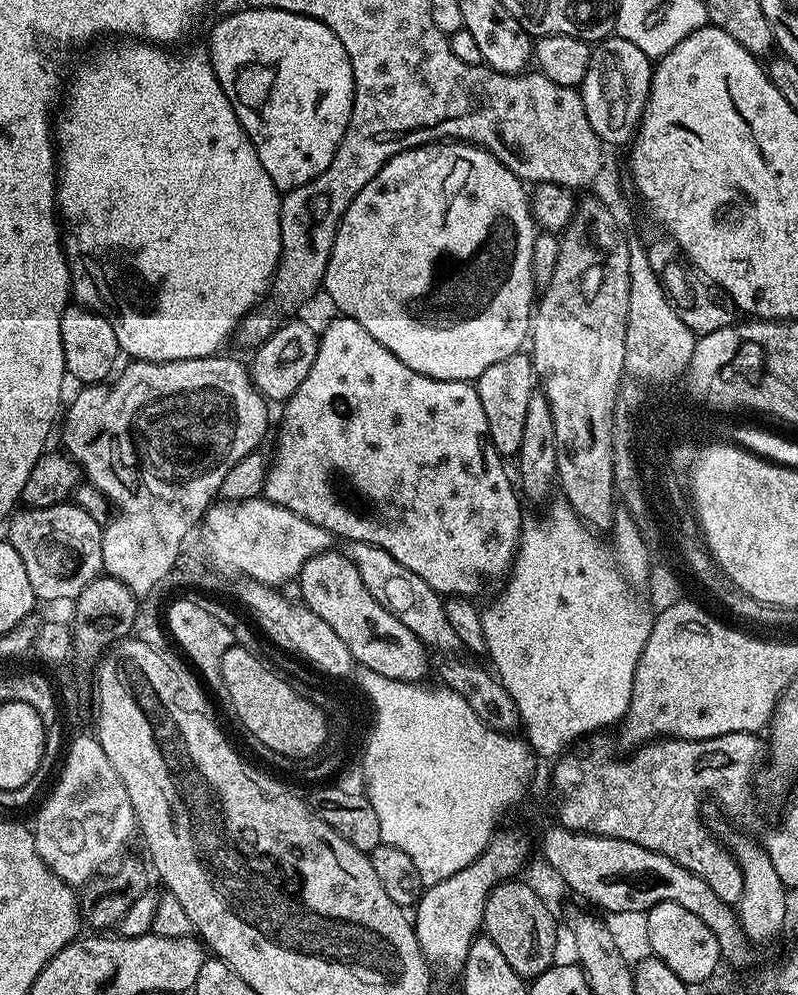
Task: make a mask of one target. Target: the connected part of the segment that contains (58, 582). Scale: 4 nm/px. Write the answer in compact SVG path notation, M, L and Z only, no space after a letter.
M75 502L20 511L13 511L7 521L6 539L18 550L18 558L26 565L37 601L75 601L85 586L101 575L103 527Z

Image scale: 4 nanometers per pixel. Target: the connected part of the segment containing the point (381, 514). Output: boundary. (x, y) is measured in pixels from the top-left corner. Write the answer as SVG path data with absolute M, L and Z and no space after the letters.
M348 316L335 318L328 324L325 332L319 333L320 345L314 358L314 366L310 366L310 374L306 374L306 382L298 386L298 390L283 405L284 417L280 420L280 433L276 436L276 460L268 466L268 477L264 479L263 499L272 504L282 506L318 526L322 526L333 537L344 539L344 542L369 544L386 550L406 570L414 570L426 586L440 593L444 598L477 598L484 592L488 580L503 581L511 573L512 562L516 559L516 547L520 544L520 500L517 485L508 477L504 469L505 461L496 447L492 445L490 430L486 426L486 414L482 411L482 402L476 393L475 383L466 380L435 380L429 376L418 374L406 366L366 326L358 326Z

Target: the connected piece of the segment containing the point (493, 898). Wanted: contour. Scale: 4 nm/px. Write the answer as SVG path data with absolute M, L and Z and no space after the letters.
M520 878L503 880L486 898L483 935L492 939L494 946L502 950L506 962L519 976L535 978L557 959L556 956L556 920L544 900Z

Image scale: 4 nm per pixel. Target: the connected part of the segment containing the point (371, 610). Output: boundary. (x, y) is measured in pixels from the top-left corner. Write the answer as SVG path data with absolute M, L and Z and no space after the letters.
M336 551L319 552L305 562L298 577L299 599L314 614L318 614L322 622L327 622L330 630L334 630L334 634L338 634L342 642L346 642L346 650L350 650L353 661L360 668L369 668L391 680L423 681L424 675L430 672L429 649L416 637L414 630L402 626L402 622L398 622L398 618L394 618L394 614L390 614L390 610L386 610L386 606L382 606L378 598L370 594L370 590L366 590L366 582L362 582L362 574L358 574L358 568L354 566L352 559L343 551Z

